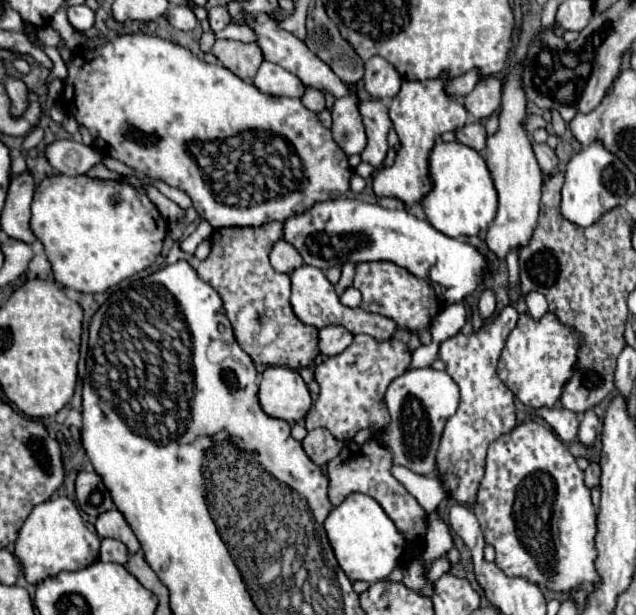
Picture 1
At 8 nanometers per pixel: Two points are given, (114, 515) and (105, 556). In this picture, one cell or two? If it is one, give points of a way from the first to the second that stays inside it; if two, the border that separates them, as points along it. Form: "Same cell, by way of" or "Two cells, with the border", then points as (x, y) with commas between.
Two cells, with the border (101, 539), (111, 538), (123, 542), (124, 546), (126, 546), (126, 548), (128, 549), (129, 554)

